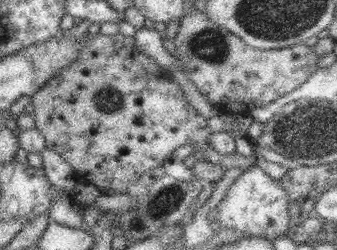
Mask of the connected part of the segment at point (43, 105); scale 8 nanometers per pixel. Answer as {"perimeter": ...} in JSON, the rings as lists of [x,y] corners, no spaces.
{"perimeter":[[[120,32],[112,36],[107,36],[102,33],[85,35],[83,42],[79,44],[79,53],[75,56],[75,59],[72,62],[69,62],[62,70],[59,70],[59,72],[50,78],[48,83],[46,83],[40,91],[32,96],[31,104],[34,106],[34,124],[40,131],[40,134],[44,137],[45,148],[57,152],[66,162],[68,162],[73,172],[78,172],[78,174],[94,174],[94,176],[100,178],[102,182],[106,180],[106,182],[108,182],[108,184],[106,184],[106,190],[102,190],[100,189],[100,186],[98,186],[100,194],[113,195],[126,193],[126,188],[128,188],[131,183],[136,183],[143,172],[146,172],[146,170],[150,170],[151,168],[156,168],[156,166],[161,166],[164,160],[172,156],[173,150],[176,147],[185,144],[189,144],[194,150],[202,152],[202,154],[204,154],[204,160],[218,164],[224,169],[248,168],[255,164],[258,156],[257,154],[248,156],[240,155],[235,152],[222,156],[212,149],[209,144],[207,144],[207,138],[211,133],[211,130],[207,125],[207,119],[202,115],[198,115],[196,111],[193,110],[193,106],[184,97],[180,86],[171,81],[169,71],[158,66],[155,62],[152,62],[147,56],[144,56],[137,48],[135,48],[133,37],[124,36]]]}

